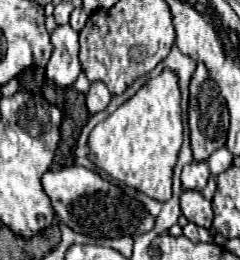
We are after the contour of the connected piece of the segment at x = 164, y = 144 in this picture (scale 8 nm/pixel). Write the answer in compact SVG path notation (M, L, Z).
M174 72L150 78L128 102L100 122L88 136L88 158L110 178L158 200L172 198L172 170L182 144L180 90Z

